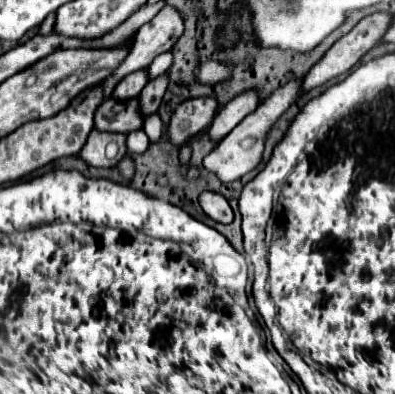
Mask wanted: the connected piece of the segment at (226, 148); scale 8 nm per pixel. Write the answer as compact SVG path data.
M288 82L286 86L278 88L270 98L266 98L264 104L260 104L252 114L246 116L246 120L242 120L206 158L204 158L204 168L212 174L216 174L220 178L220 182L236 182L240 180L244 174L252 172L254 168L258 168L262 154L264 154L264 144L266 138L270 134L270 130L274 128L276 120L290 108L292 102L296 102L298 92L300 92L300 82Z

